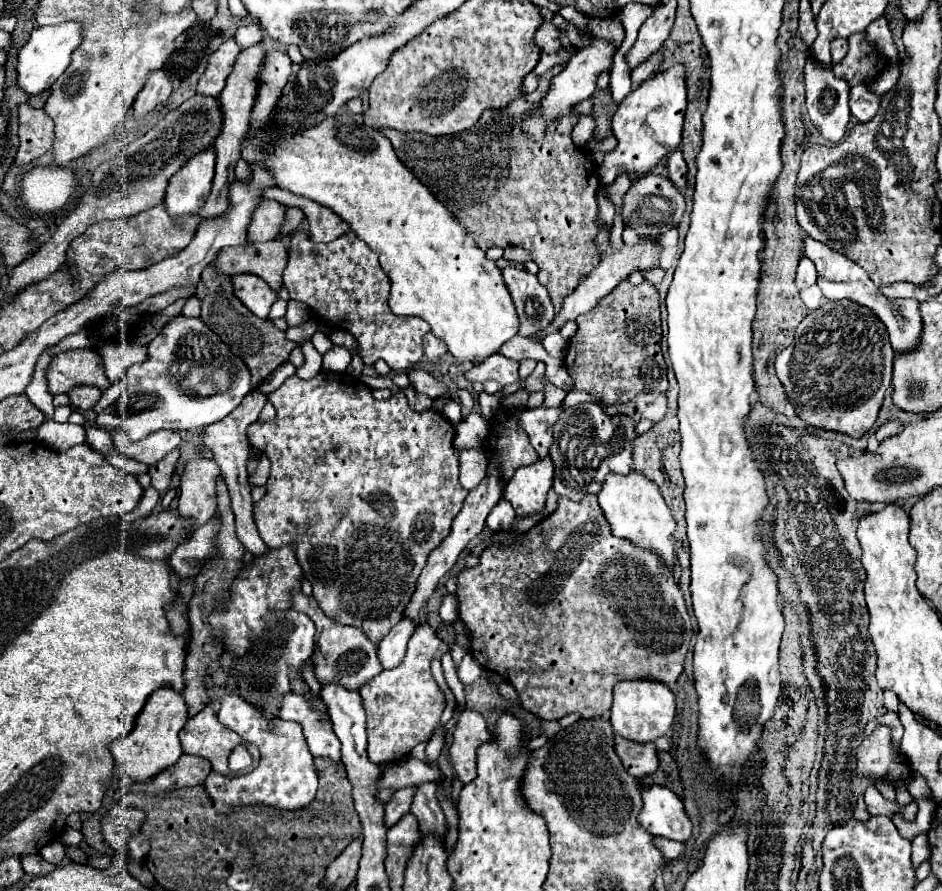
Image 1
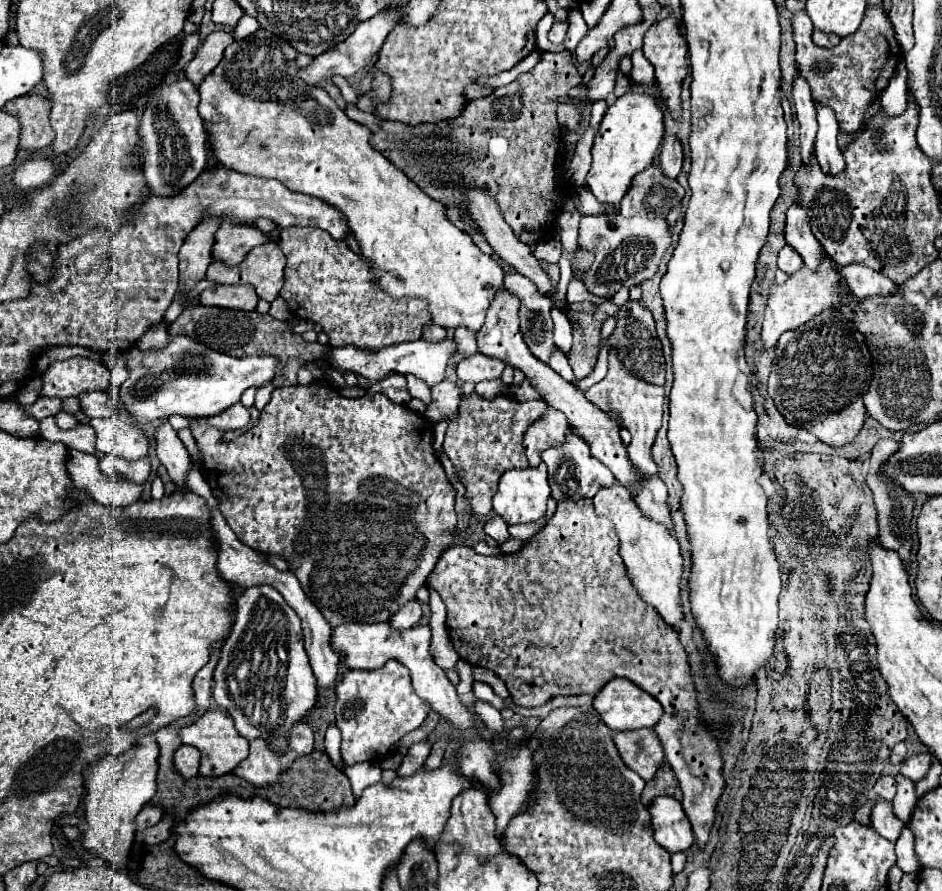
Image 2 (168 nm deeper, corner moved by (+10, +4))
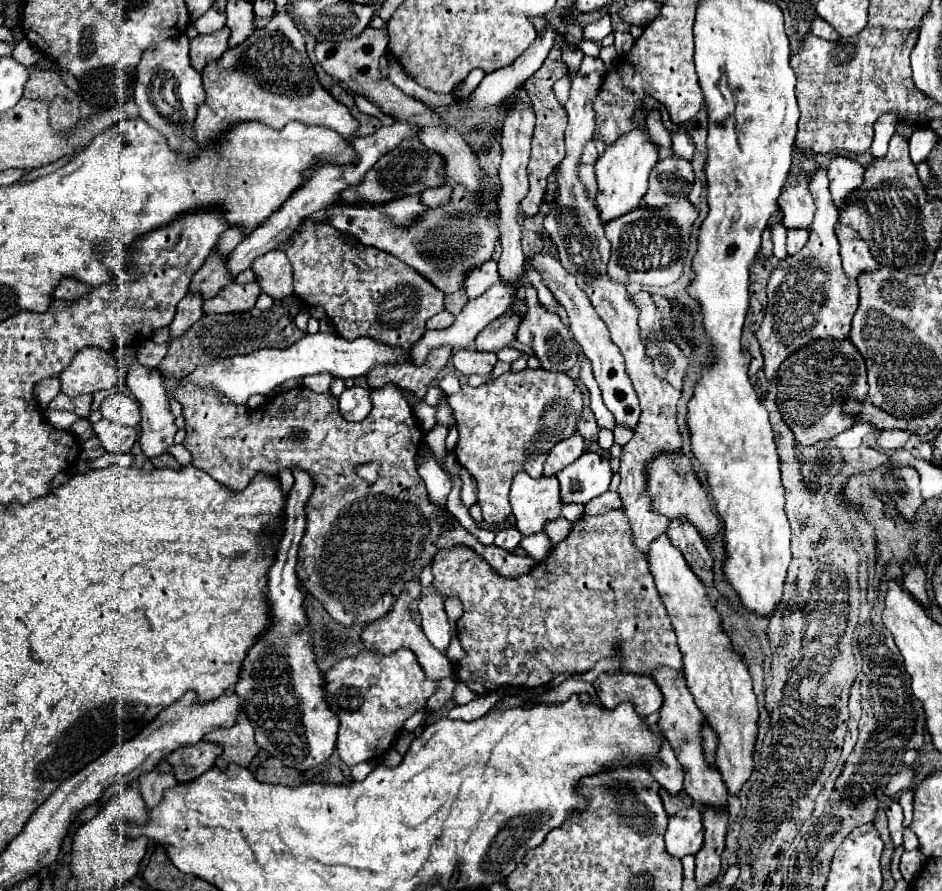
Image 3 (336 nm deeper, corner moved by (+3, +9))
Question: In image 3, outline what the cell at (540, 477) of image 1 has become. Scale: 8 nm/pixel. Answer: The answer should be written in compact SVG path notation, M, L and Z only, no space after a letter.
M527 473L513 477L509 503L517 519L517 529L523 535L543 531L543 525L561 517L559 481L555 475L533 479Z

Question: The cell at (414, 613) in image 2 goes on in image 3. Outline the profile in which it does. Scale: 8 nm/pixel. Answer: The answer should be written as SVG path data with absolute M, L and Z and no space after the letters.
M429 593L419 599L419 613L423 617L423 631L427 633L427 639L443 653L447 655L447 647L451 641L451 627L447 623L447 615L443 609L445 597L439 593Z

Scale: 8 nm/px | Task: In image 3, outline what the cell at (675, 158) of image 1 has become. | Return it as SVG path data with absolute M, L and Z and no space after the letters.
M679 127L677 131L671 131L671 149L673 149L673 155L677 157L685 157L687 161L693 157L693 151L695 151L695 143L693 139L689 137L689 133Z

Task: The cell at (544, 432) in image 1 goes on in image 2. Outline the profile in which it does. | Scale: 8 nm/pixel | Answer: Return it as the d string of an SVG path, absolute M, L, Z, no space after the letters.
M548 408L546 418L530 426L530 430L524 434L524 450L530 466L536 468L542 462L540 456L544 450L566 444L568 430L570 430L570 424L566 422L566 416L554 408Z

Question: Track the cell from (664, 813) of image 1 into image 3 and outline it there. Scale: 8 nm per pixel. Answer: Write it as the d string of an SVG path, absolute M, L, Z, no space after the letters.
M689 807L677 815L669 817L669 827L665 833L667 851L673 857L695 855L703 845L703 823L697 807Z

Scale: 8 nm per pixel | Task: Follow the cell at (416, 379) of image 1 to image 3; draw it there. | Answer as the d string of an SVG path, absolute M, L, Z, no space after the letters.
M447 375L447 377L441 379L439 387L443 389L445 395L453 395L453 393L457 393L457 389L459 389L459 379L457 379L455 375Z

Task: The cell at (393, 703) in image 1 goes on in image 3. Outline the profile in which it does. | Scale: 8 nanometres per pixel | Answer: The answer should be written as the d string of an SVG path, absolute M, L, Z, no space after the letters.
M399 649L393 655L377 657L377 653L359 653L339 661L325 675L327 703L337 713L339 725L339 757L353 767L363 761L379 759L393 743L395 735L403 731L405 721L427 705L427 699L437 689L421 671L415 655L409 649Z

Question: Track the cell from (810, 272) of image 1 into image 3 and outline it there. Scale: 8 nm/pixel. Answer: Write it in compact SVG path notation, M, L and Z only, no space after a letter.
M789 229L789 233L787 233L787 253L793 255L793 253L801 251L807 243L807 237L809 237L807 229Z

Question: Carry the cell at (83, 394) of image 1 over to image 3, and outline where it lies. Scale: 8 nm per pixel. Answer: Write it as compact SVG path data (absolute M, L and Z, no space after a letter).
M113 393L109 397L103 399L101 403L101 415L105 419L111 419L115 423L121 425L129 425L129 427L137 427L141 421L141 413L139 407L135 405L135 401L131 397L127 397L125 393Z

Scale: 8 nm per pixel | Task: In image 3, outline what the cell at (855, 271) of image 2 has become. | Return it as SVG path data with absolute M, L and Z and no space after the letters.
M837 225L837 239L841 245L843 271L849 279L857 279L865 271L879 269L879 263L871 257L867 245L857 237L857 233L853 229Z

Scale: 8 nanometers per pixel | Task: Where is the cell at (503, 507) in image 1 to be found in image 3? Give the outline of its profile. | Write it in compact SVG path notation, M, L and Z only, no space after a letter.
M505 527L497 533L495 537L495 545L497 547L503 547L507 551L513 551L517 545L519 545L519 539L521 539L521 533L517 533L515 527Z

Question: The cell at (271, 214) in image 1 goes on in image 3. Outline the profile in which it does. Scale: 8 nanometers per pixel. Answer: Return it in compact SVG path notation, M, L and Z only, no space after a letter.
M211 251L211 255L205 259L203 267L193 275L191 289L199 289L203 293L203 297L209 299L209 297L217 295L219 289L229 285L233 279L229 277L229 269L225 269L225 257L227 255Z

